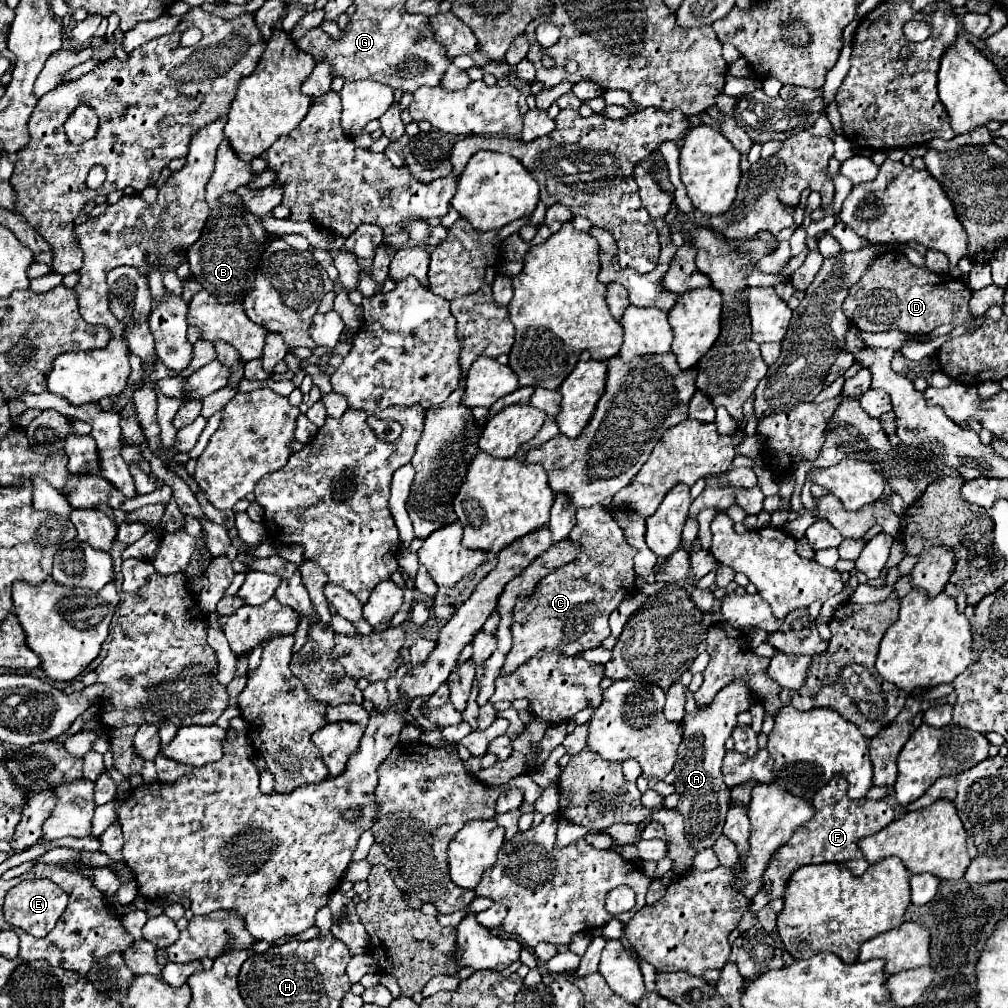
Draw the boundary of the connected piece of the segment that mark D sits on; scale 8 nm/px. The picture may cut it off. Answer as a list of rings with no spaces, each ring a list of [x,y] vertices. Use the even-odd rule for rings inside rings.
[[[886,251],[868,267],[862,279],[850,289],[844,301],[844,313],[862,331],[904,331],[910,335],[926,335],[942,323],[964,325],[972,321],[968,301],[972,291],[966,283],[950,275],[936,275],[932,271],[914,267],[904,253]],[[956,307],[956,309],[954,309]]]

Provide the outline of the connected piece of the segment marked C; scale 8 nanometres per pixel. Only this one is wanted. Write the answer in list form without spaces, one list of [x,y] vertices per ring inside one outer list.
[[[600,505],[578,509],[578,523],[570,533],[570,539],[580,545],[578,557],[546,575],[536,585],[532,597],[516,603],[512,625],[514,645],[506,657],[502,675],[512,673],[538,651],[576,655],[584,649],[600,647],[610,635],[608,617],[634,587],[634,549],[626,545],[624,531],[600,509]]]

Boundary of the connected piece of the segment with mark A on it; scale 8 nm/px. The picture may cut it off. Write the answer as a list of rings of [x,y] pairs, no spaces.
[[[734,681],[724,687],[708,709],[698,711],[694,715],[686,715],[682,723],[682,743],[678,747],[678,763],[674,765],[676,773],[676,793],[680,795],[678,811],[684,817],[684,831],[690,847],[694,851],[708,849],[722,835],[722,827],[726,823],[726,811],[730,807],[730,791],[722,781],[720,765],[726,755],[726,739],[732,735],[736,727],[738,713],[750,709],[750,691],[744,681]]]

